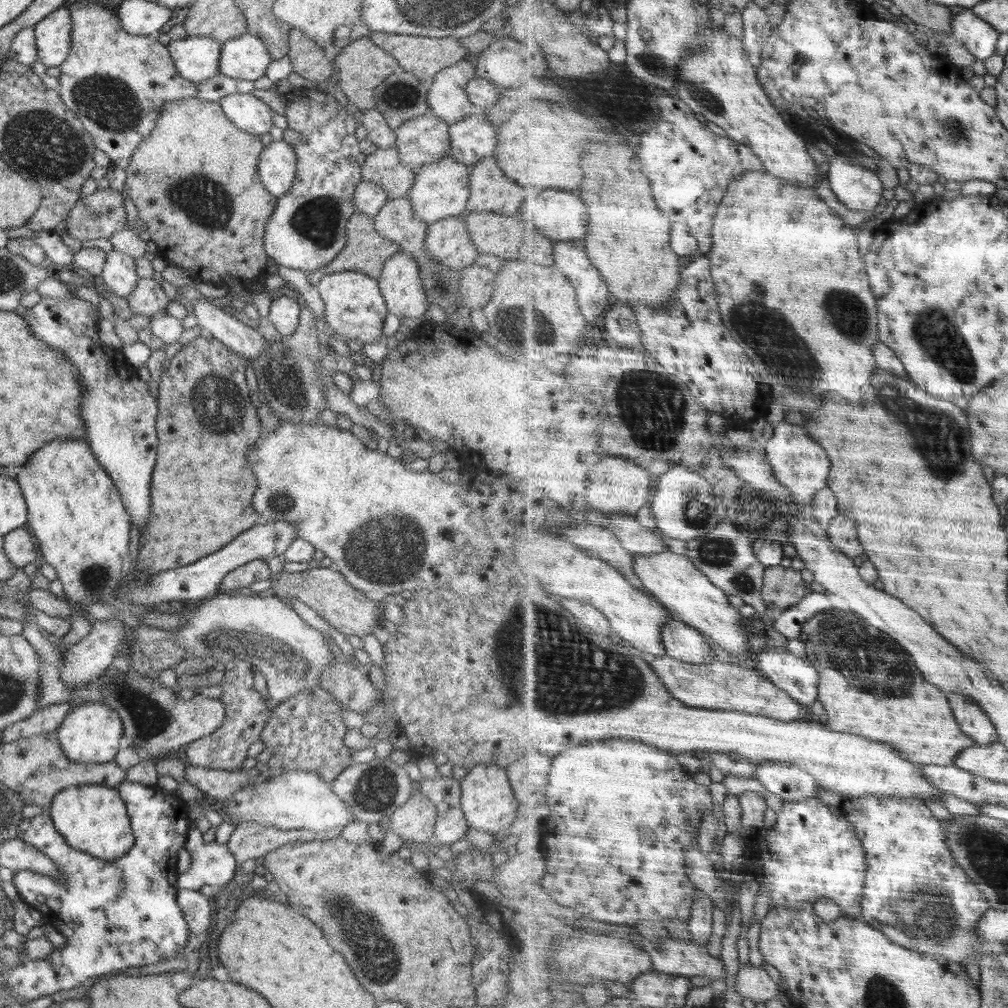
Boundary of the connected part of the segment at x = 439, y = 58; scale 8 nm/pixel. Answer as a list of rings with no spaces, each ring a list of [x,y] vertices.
[[[372,31],[369,38],[374,41],[376,46],[389,52],[398,61],[401,70],[411,72],[421,81],[428,82],[428,85],[433,82],[434,75],[437,72],[440,72],[443,68],[455,65],[469,52],[464,45],[460,44],[458,39],[450,37],[432,38],[429,36],[401,35]]]

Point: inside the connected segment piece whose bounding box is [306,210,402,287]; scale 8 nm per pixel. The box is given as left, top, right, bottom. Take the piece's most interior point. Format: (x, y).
(366, 250)

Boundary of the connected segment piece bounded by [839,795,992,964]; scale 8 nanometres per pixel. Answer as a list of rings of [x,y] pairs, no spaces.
[[[866,795],[842,798],[839,805],[843,816],[854,823],[869,854],[869,876],[863,899],[864,920],[885,932],[894,943],[910,946],[910,949],[948,957],[962,964],[968,958],[980,960],[984,955],[980,954],[982,944],[975,934],[975,927],[991,910],[991,903],[950,849],[943,820],[932,814],[925,801],[916,798]]]

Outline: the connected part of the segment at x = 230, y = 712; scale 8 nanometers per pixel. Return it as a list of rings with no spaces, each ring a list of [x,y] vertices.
[[[236,661],[226,663],[224,680],[218,685],[222,688],[220,702],[224,703],[224,722],[216,732],[208,734],[184,747],[186,764],[211,769],[240,770],[248,758],[250,744],[260,740],[264,723],[270,715],[266,700],[254,687],[254,675],[248,662]]]

